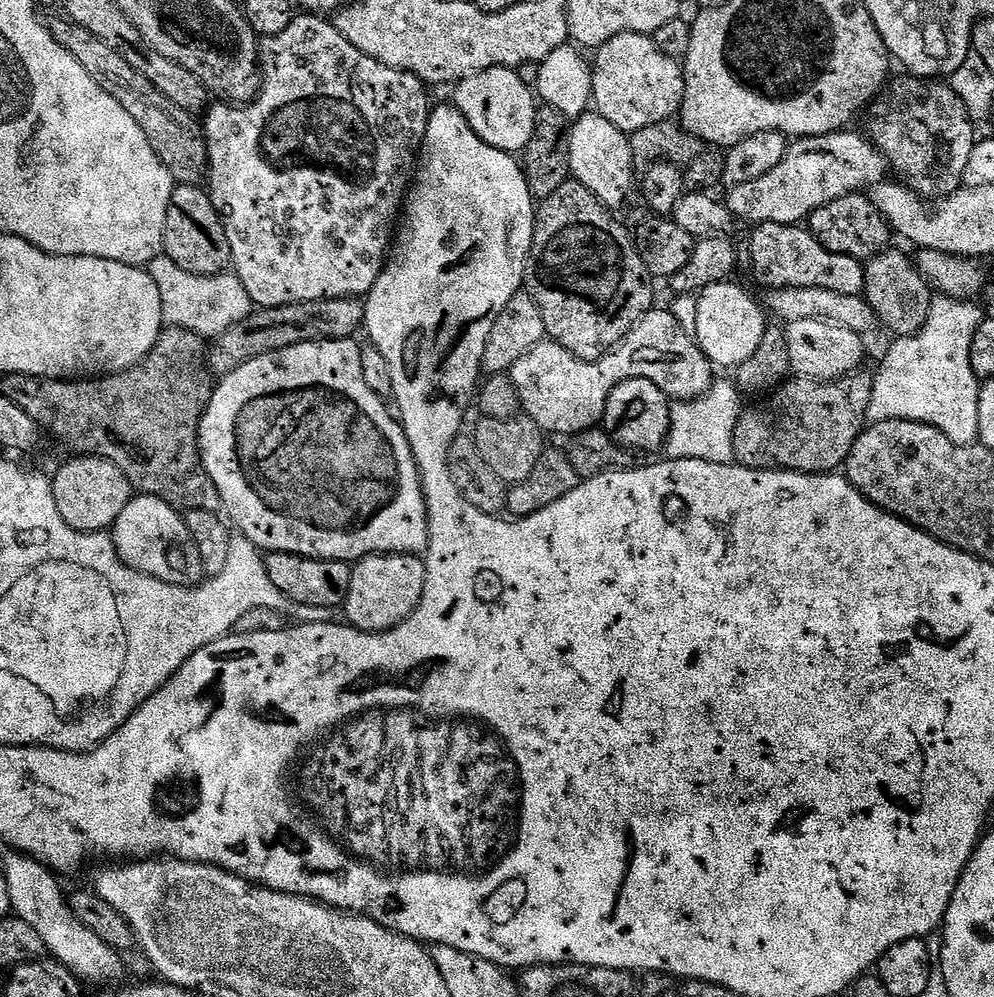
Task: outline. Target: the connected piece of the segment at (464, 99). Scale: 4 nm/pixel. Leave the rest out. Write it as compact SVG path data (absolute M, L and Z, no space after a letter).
M491 68L468 76L455 85L454 106L464 115L466 122L490 146L502 152L519 154L532 131L532 105L537 101L533 89L524 84L519 71L510 68Z

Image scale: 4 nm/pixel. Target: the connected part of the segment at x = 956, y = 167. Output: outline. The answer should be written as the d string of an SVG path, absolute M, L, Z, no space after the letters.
M913 76L905 77L893 79L872 102L866 114L867 137L879 149L887 165L891 169L893 167L898 175L904 176L900 178L903 178L906 186L924 180L924 184L928 186L922 188L932 188L932 192L942 192L948 197L962 188L958 180L964 180L967 159L970 158L970 152L978 139L977 133L974 134L975 123L961 98L947 83Z

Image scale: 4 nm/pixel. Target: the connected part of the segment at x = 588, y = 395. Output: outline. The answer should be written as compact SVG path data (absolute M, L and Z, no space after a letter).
M543 342L529 350L510 370L510 379L520 398L523 415L540 429L541 433L553 432L556 436L573 438L588 429L595 429L604 419L608 395L612 393L613 381L603 380L595 363L580 360L567 352L561 344Z

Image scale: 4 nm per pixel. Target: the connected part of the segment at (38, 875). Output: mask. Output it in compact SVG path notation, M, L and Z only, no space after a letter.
M20 854L8 855L12 856L5 858L2 874L8 883L11 911L19 919L34 926L45 949L69 970L75 972L81 981L118 979L124 972L125 957L81 922L80 917L72 910L69 897L64 897L64 892L56 881L57 873L35 858L25 858Z

